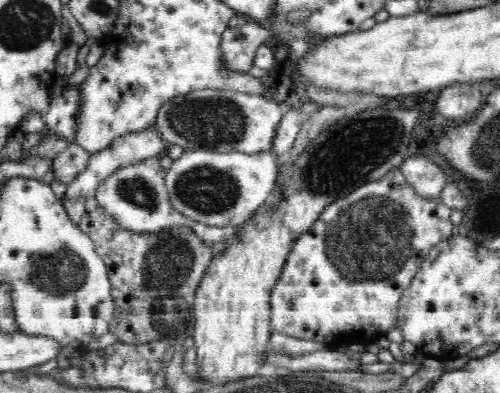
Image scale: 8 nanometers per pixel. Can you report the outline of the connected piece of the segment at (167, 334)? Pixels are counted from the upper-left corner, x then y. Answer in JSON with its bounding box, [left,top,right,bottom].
[78,197,214,347]

